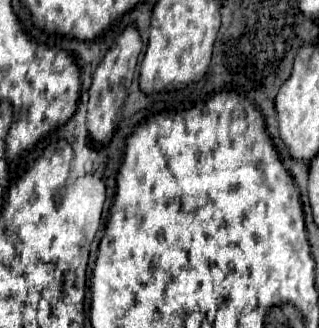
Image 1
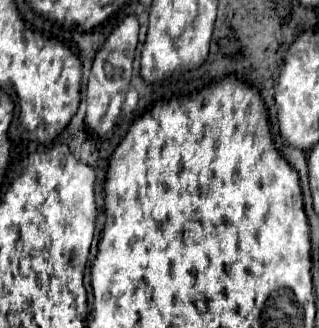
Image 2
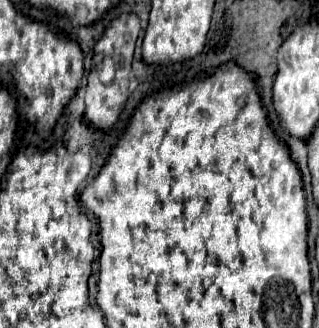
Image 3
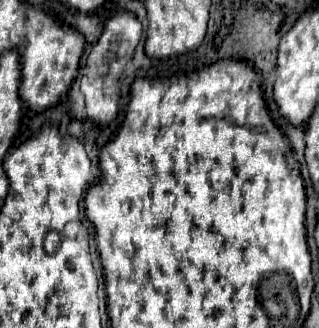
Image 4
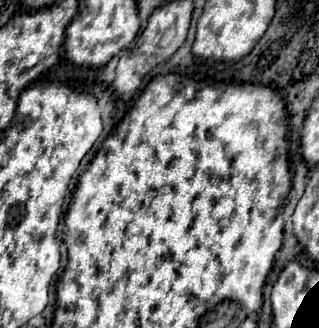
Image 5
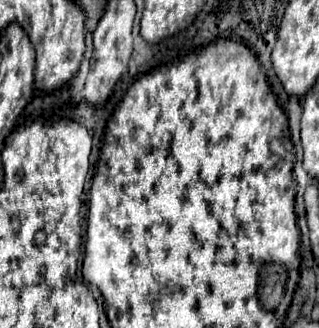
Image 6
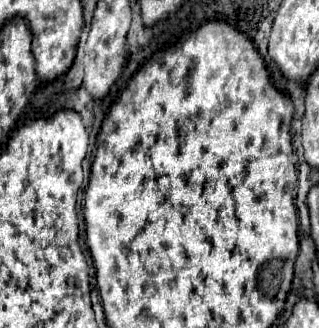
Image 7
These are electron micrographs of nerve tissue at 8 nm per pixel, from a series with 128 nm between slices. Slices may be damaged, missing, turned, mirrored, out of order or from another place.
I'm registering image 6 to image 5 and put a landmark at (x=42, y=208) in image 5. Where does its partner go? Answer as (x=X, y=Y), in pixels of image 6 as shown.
(x=65, y=247)

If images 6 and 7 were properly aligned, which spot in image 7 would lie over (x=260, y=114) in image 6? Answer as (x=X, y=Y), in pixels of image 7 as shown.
(x=260, y=113)

